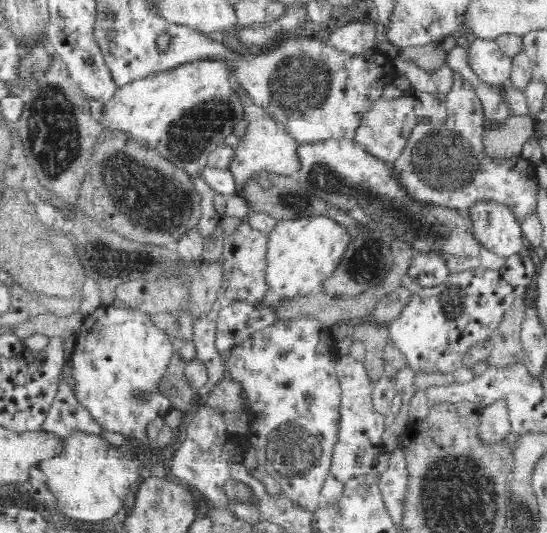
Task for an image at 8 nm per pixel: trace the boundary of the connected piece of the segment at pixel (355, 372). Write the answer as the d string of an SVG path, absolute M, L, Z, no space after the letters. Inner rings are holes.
M350 355L339 356L336 360L336 372L340 385L340 407L338 435L331 449L329 471L344 483L349 477L360 473L373 475L374 458L382 453L382 435L385 432L384 417L373 408L373 384L369 380L363 363Z

